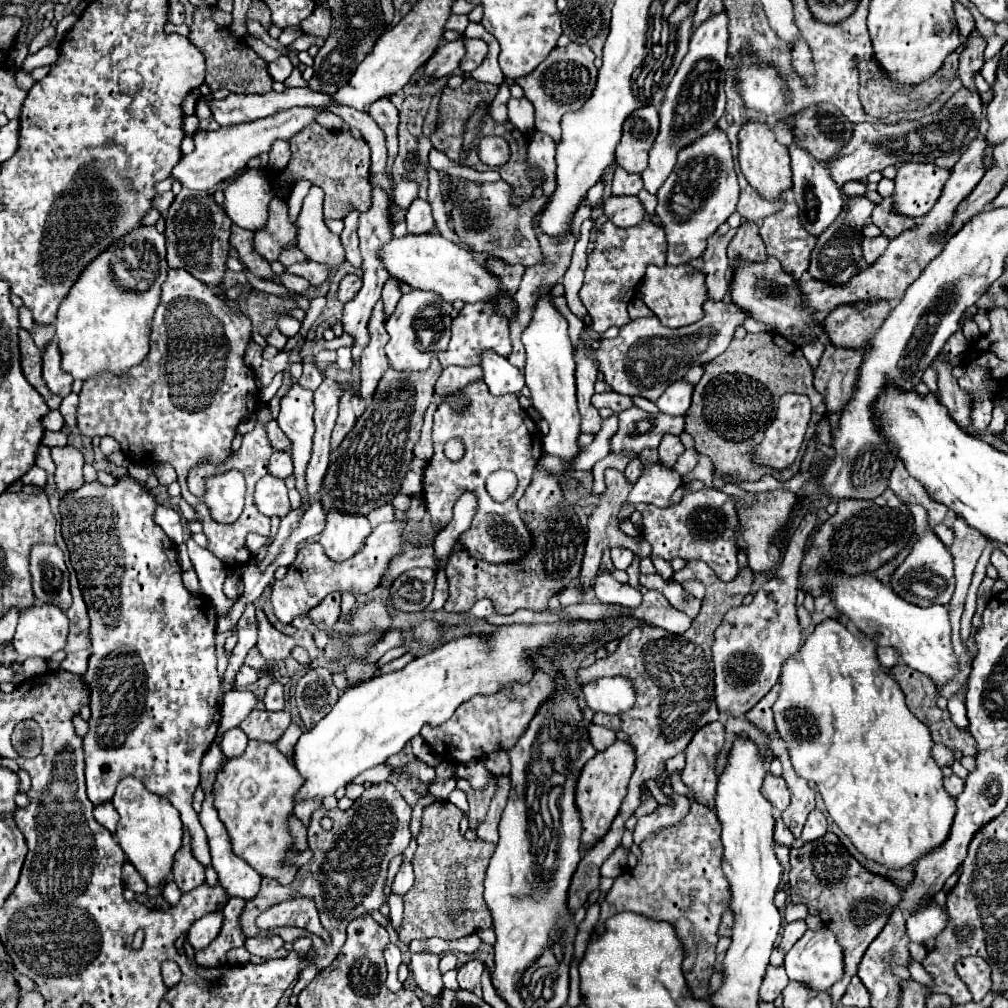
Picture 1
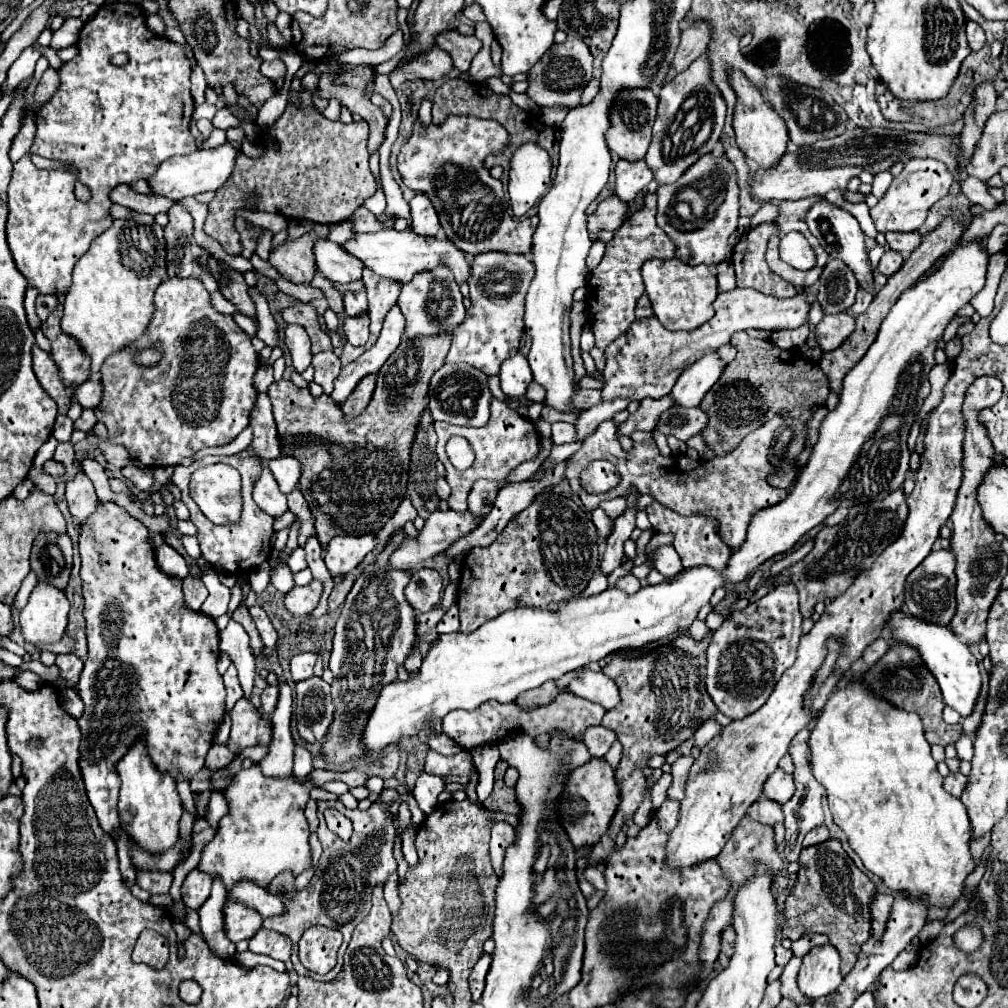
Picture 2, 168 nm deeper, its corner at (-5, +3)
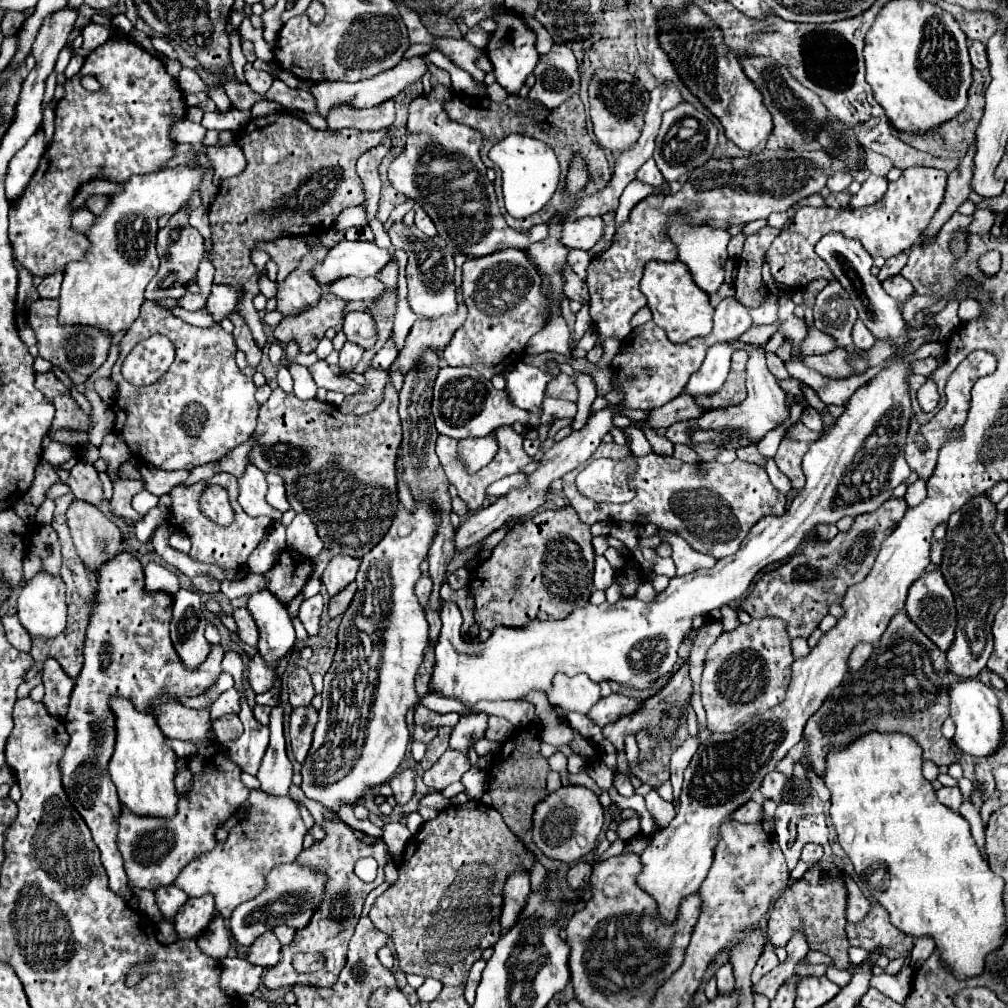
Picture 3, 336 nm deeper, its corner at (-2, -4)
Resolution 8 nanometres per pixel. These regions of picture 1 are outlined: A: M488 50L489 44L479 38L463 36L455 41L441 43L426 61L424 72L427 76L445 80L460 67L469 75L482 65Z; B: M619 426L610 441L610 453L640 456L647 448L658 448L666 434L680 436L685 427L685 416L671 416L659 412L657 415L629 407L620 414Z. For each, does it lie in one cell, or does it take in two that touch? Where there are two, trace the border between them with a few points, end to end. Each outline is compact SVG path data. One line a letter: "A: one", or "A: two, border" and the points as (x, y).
A: two, border (465, 38), (464, 56), (459, 63), (460, 66)
B: one

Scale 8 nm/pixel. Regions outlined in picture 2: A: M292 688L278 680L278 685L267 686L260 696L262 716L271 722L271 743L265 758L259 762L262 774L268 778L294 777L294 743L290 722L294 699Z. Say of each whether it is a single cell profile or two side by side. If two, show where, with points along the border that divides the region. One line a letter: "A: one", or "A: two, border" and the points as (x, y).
A: two, border (278, 685), (275, 707), (267, 717)

